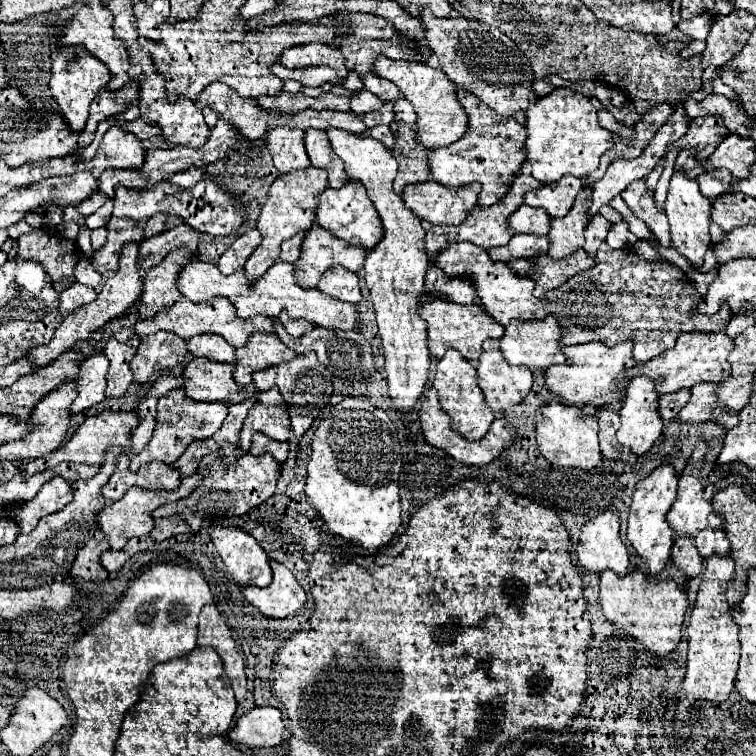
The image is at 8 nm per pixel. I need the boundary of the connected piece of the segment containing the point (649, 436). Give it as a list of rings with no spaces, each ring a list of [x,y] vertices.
[[[634,376],[628,386],[628,394],[620,408],[622,426],[618,430],[620,444],[632,452],[646,454],[662,434],[662,418],[658,414],[656,386],[646,376]]]

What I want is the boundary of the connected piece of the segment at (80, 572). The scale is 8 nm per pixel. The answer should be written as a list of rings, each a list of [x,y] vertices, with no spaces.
[[[96,532],[96,536],[84,548],[80,548],[80,552],[74,560],[72,578],[78,578],[78,580],[106,580],[108,572],[100,564],[100,554],[106,552],[108,548],[110,546],[108,546],[108,540],[104,538],[104,534]]]

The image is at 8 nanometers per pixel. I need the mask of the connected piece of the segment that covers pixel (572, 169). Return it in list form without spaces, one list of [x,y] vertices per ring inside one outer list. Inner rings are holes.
[[[556,88],[548,96],[538,98],[526,110],[526,152],[532,176],[544,184],[556,182],[566,174],[584,178],[598,168],[600,156],[612,148],[612,132],[598,124],[596,108],[588,98],[570,88]]]

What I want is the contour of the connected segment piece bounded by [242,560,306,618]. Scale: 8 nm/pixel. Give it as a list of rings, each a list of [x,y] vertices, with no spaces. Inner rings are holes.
[[[272,560],[272,584],[266,588],[244,586],[242,594],[268,618],[286,618],[306,602],[304,588],[296,582],[294,574],[280,562]]]

